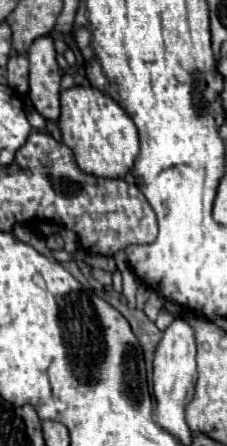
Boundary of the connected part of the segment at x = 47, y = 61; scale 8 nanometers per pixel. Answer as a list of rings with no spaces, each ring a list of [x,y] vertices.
[[[50,36],[38,38],[30,50],[30,90],[34,108],[50,122],[60,118],[60,68],[56,62],[54,42]]]

